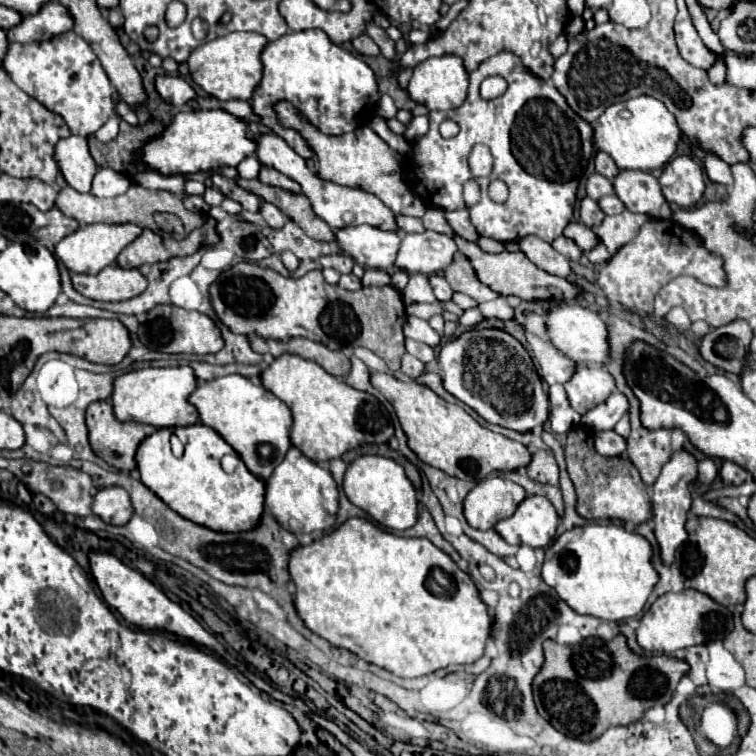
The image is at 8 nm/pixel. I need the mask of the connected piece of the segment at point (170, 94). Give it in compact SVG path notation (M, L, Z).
M160 75L160 77L156 77L156 89L166 103L172 103L172 105L178 105L178 107L196 97L192 85L184 77Z

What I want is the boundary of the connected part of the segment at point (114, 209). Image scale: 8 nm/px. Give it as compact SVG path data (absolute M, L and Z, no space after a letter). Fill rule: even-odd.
M132 185L126 193L110 199L100 199L92 193L78 193L72 187L64 187L58 193L56 207L66 215L76 219L78 223L136 223L140 227L150 227L154 223L154 211L162 211L162 193L150 191L140 185Z

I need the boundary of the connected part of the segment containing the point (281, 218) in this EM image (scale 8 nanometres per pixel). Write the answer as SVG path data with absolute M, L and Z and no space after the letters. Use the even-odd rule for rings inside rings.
M262 203L262 205L260 205L260 215L262 215L264 221L266 221L270 227L274 227L274 229L282 227L282 225L288 221L288 217L286 217L276 205L272 205L272 203Z

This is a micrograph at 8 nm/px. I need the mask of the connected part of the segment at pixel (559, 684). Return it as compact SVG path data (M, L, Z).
M620 633L612 641L602 641L598 637L584 639L578 645L558 645L556 641L544 643L544 665L534 679L534 701L542 715L564 735L580 739L580 741L594 741L598 739L608 727L614 725L630 725L636 723L644 711L654 705L666 705L680 679L690 671L690 665L682 659L668 657L668 655L652 655L640 657L630 651L626 637Z

